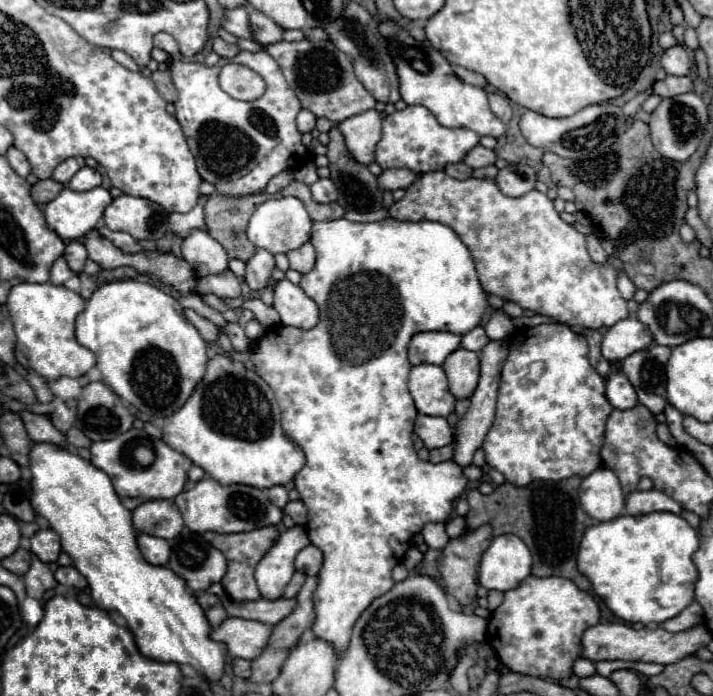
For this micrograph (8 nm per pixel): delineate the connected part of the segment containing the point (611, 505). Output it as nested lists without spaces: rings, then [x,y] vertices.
[[[599,467],[583,479],[579,497],[585,513],[597,521],[611,521],[619,517],[625,507],[625,495],[617,475],[605,467]]]

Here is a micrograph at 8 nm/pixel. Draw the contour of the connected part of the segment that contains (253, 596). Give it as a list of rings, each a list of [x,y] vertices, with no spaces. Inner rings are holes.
[[[263,527],[263,529],[253,529],[247,533],[237,533],[237,535],[221,535],[221,533],[205,533],[203,535],[213,547],[221,549],[221,553],[225,553],[227,557],[227,575],[223,577],[221,585],[225,587],[227,595],[233,597],[235,601],[257,601],[261,599],[261,593],[257,589],[253,571],[255,565],[259,563],[259,559],[267,553],[267,549],[275,543],[275,539],[279,537],[279,531],[275,527]]]

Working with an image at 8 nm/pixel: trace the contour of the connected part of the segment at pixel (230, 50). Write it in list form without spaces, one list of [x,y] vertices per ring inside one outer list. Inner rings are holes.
[[[215,37],[213,39],[213,51],[217,53],[217,55],[221,55],[221,57],[235,57],[237,53],[239,53],[239,47],[237,45],[229,45],[229,43],[225,43],[221,37]]]

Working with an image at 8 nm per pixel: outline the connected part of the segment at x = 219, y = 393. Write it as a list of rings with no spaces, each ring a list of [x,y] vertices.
[[[215,355],[207,365],[203,381],[197,385],[189,401],[177,413],[173,413],[173,417],[165,417],[163,441],[189,457],[197,467],[201,467],[221,485],[241,483],[253,485],[257,489],[287,485],[305,465],[305,453],[285,435],[281,427],[279,405],[269,385],[253,369],[247,369],[241,361],[227,355]]]

